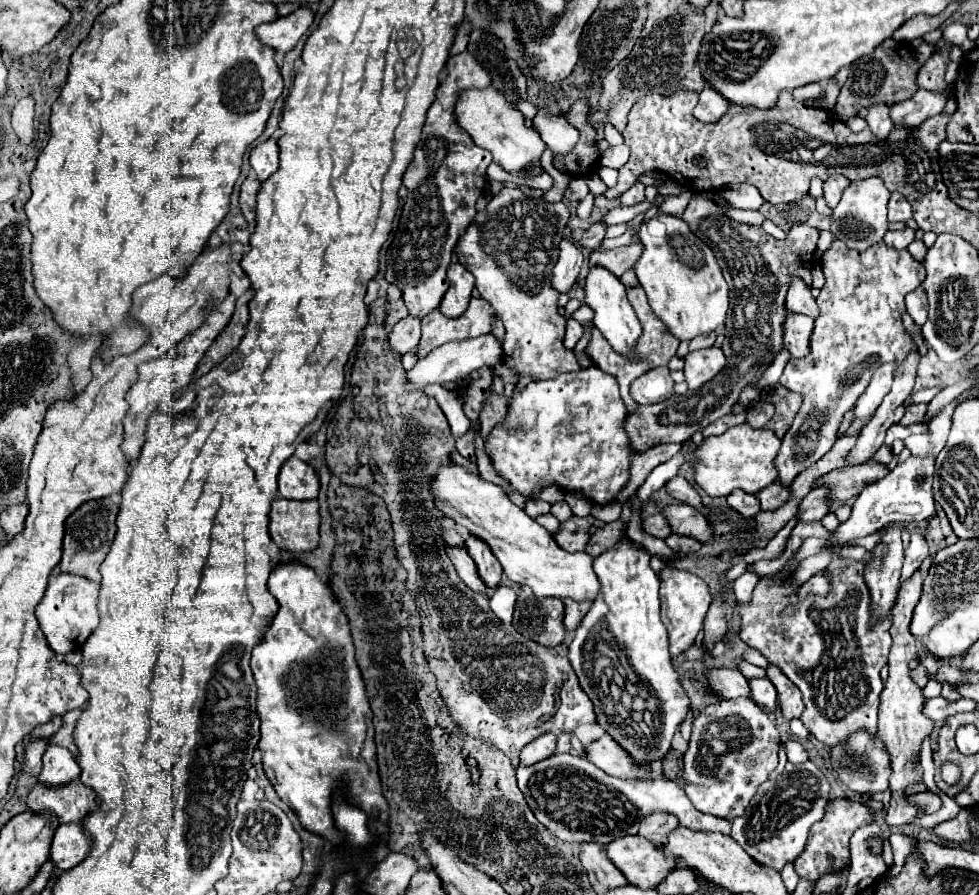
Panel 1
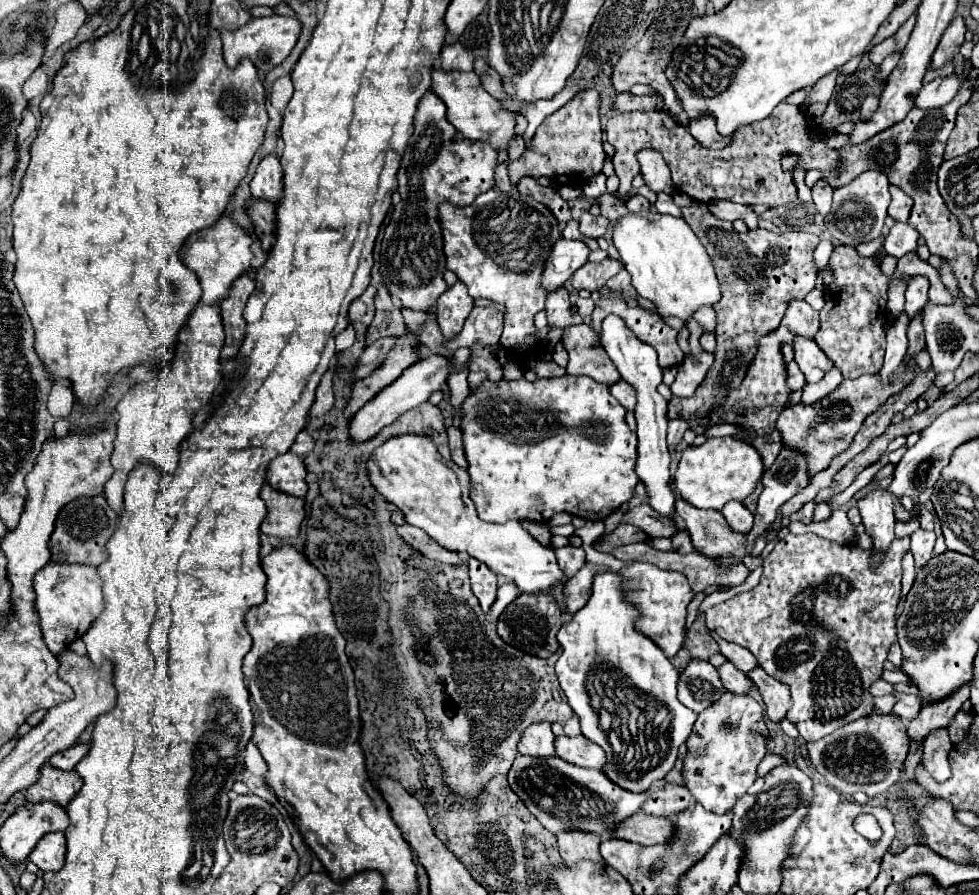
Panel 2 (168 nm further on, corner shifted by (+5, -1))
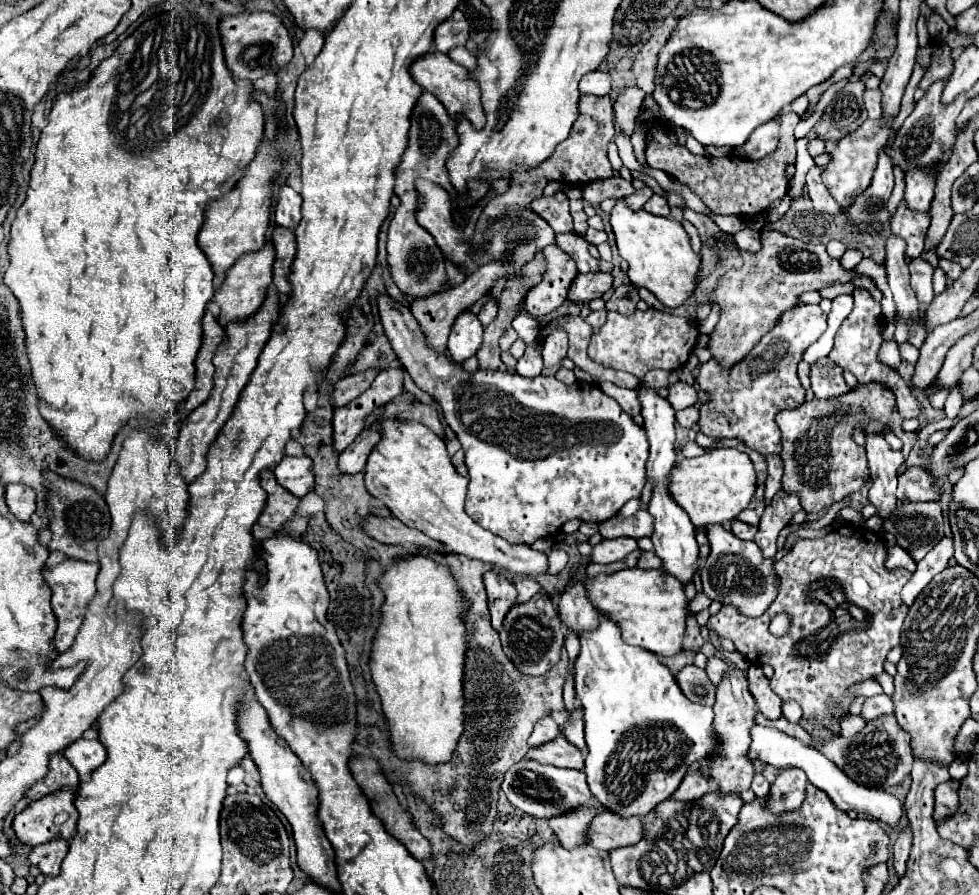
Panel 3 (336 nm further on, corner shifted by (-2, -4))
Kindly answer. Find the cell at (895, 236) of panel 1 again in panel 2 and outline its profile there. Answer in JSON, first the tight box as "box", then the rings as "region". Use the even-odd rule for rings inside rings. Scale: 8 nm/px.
{"box":[885,222,919,258],"region":[[[897,222],[891,228],[889,236],[885,238],[885,252],[889,256],[901,258],[907,252],[913,252],[917,248],[917,240],[919,240],[919,234],[917,234],[917,230],[913,230],[913,226]]]}

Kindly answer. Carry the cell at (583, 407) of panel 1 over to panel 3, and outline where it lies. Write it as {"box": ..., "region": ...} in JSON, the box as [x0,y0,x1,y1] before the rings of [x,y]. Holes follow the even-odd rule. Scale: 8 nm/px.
{"box":[378,293,648,545],"region":[[[380,293],[378,295],[378,313],[386,331],[386,337],[390,339],[390,345],[394,349],[394,353],[398,355],[398,361],[402,363],[402,367],[410,373],[410,377],[414,379],[414,383],[426,391],[434,401],[440,403],[442,407],[442,415],[446,419],[446,423],[452,427],[452,431],[456,433],[464,453],[466,453],[466,467],[468,467],[468,495],[466,495],[466,513],[484,529],[492,531],[498,537],[504,537],[508,543],[524,543],[524,545],[532,545],[538,539],[550,539],[556,537],[562,529],[562,525],[570,519],[582,519],[582,521],[592,521],[592,523],[600,523],[606,521],[610,517],[614,517],[622,505],[630,499],[638,499],[644,483],[646,483],[646,459],[648,459],[648,437],[644,433],[642,427],[638,427],[632,417],[628,417],[628,413],[624,413],[616,401],[612,401],[608,395],[604,395],[600,391],[598,385],[592,383],[574,383],[574,385],[566,385],[560,383],[556,377],[522,377],[518,373],[508,373],[508,371],[490,371],[490,369],[476,369],[474,373],[468,373],[462,369],[460,363],[450,361],[446,355],[434,351],[432,347],[428,349],[428,345],[424,345],[424,335],[420,331],[418,321],[414,319],[414,315],[410,313],[408,307],[404,307],[402,303],[398,303],[396,299],[392,299],[388,293]]]}

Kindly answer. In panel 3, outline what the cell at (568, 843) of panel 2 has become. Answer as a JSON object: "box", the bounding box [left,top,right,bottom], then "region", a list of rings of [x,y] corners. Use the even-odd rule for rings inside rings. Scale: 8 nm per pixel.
{"box":[550,805,596,849],"region":[[[580,805],[580,807],[570,809],[568,813],[554,815],[550,819],[550,827],[556,833],[556,837],[562,841],[562,845],[566,849],[572,849],[576,845],[586,845],[584,843],[584,833],[586,833],[594,815],[596,815],[594,807]]]}

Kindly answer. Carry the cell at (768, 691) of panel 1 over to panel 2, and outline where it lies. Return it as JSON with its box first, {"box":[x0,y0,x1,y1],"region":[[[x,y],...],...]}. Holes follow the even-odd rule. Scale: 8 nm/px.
{"box":[717,662,753,694],"region":[[[731,662],[723,664],[723,666],[717,668],[717,670],[719,670],[721,680],[725,682],[725,688],[727,688],[729,692],[733,692],[733,694],[749,694],[749,690],[753,688],[751,678],[749,678],[745,672],[737,670]]]}

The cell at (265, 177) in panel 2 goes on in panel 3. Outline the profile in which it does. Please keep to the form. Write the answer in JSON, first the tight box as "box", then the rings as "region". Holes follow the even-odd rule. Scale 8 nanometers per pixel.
{"box":[274,185,302,231],"region":[[[284,185],[280,189],[278,205],[276,205],[276,211],[274,211],[276,225],[294,231],[298,227],[300,219],[302,219],[300,209],[302,209],[302,197],[290,185]]]}

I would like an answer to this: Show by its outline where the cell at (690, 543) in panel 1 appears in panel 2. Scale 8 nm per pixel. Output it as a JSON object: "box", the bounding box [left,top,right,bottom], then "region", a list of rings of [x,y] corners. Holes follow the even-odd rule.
{"box":[671,530,693,554],"region":[[[687,530],[677,532],[677,534],[671,538],[671,544],[673,544],[673,548],[675,548],[677,552],[683,552],[683,554],[687,554],[687,552],[693,550],[693,544],[691,544],[691,538],[689,538],[689,532],[687,532]]]}

